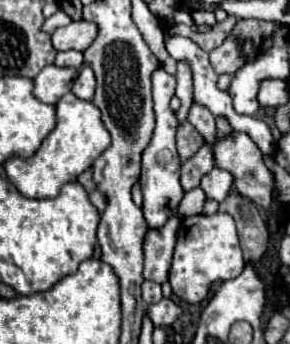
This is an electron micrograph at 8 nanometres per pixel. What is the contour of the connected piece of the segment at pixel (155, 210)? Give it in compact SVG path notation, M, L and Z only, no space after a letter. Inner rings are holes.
M163 68L155 70L153 72L153 102L155 102L157 126L155 126L155 134L153 134L151 144L143 152L141 176L139 176L139 184L141 184L141 192L143 192L141 210L143 210L143 216L145 216L147 228L151 228L151 230L161 228L171 216L177 216L179 202L185 196L185 190L183 190L183 186L179 182L181 162L179 162L179 154L175 150L177 118L175 118L175 112L169 106L173 96L175 96L175 76L167 74Z

